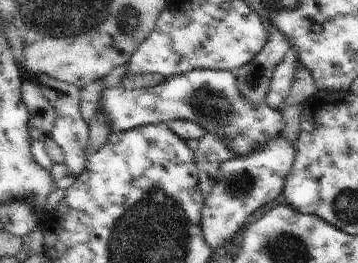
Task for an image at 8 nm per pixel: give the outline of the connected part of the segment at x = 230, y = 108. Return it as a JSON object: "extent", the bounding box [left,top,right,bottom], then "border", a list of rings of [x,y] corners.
{"extent":[98,69,285,158],"border":[[[193,69],[169,77],[150,90],[108,88],[102,92],[99,104],[98,111],[108,118],[113,132],[122,133],[148,124],[188,120],[218,135],[233,152],[233,158],[249,156],[256,148],[277,138],[285,124],[280,110],[272,109],[265,102],[254,105],[244,100],[235,72],[219,69]]]}

